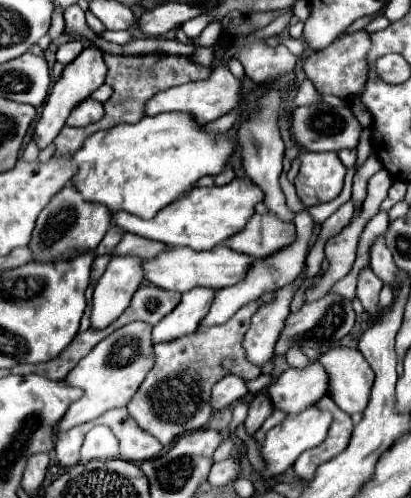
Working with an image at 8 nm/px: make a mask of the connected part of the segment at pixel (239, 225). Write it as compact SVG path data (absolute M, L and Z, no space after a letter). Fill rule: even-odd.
M247 175L235 177L231 183L221 187L193 187L185 197L173 201L173 205L167 205L157 213L153 219L145 221L141 217L129 215L125 211L117 213L113 217L113 223L123 227L129 233L161 241L173 247L191 247L195 251L209 251L219 243L225 243L231 235L245 229L247 221L255 213L255 205L261 203L265 193L253 181L249 181Z

